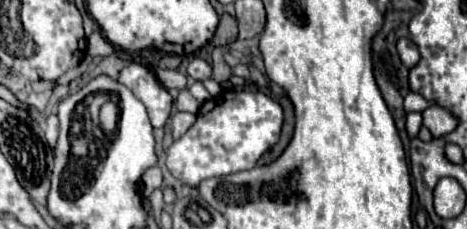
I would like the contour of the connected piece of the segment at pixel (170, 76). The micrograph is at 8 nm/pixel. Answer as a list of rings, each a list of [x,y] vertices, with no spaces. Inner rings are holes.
[[[156,69],[156,77],[166,89],[186,89],[186,75],[182,75],[178,71]]]

